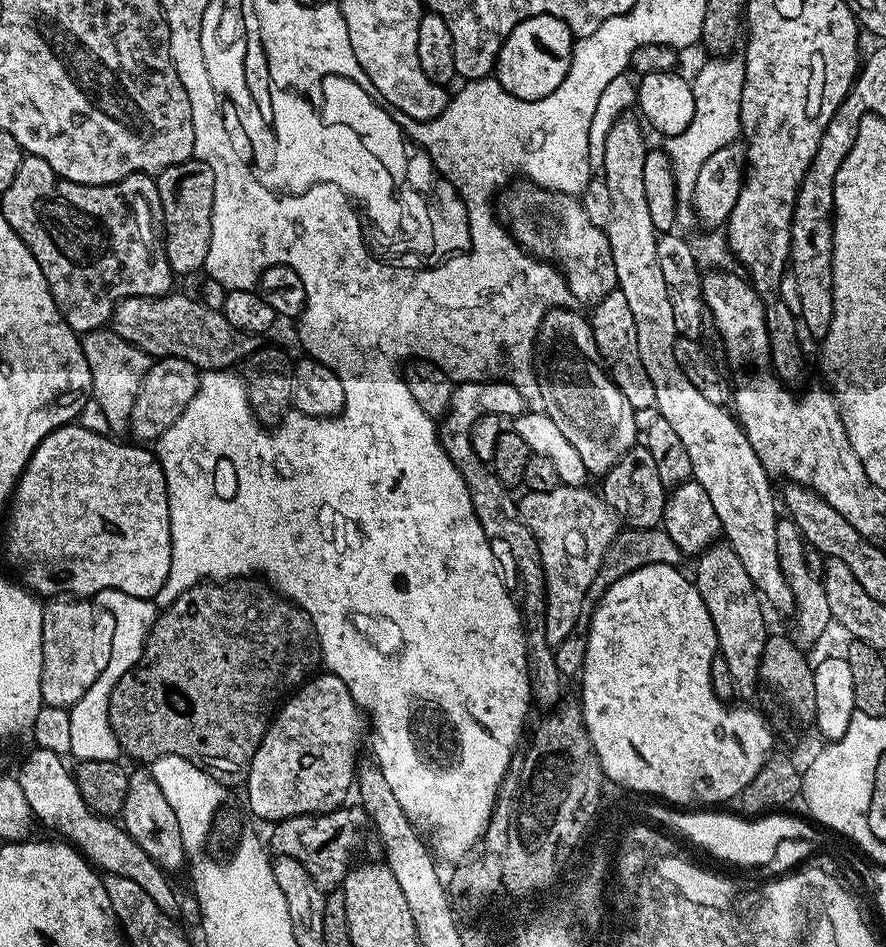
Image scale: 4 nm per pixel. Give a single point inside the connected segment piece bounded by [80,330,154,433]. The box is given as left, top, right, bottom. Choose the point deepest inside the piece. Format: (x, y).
(117, 368)

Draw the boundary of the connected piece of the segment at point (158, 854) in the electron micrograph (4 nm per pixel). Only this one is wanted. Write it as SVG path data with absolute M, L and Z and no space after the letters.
M133 771L128 778L126 802L122 813L122 827L130 837L142 846L142 850L158 865L158 867L171 870L180 868L184 864L186 849L182 842L182 830L178 826L178 814L174 814L174 806L166 802L166 794L154 782L151 771Z

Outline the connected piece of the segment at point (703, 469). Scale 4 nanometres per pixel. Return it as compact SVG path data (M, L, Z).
M630 115L620 116L606 136L602 177L611 195L611 213L606 231L610 254L614 254L617 285L622 294L626 294L626 303L634 314L634 330L638 330L638 358L642 358L642 366L646 366L650 382L654 382L654 408L680 435L690 454L693 467L691 479L698 481L702 490L710 494L710 502L720 519L723 539L732 547L734 554L738 554L756 591L769 609L791 613L796 606L794 594L782 574L778 542L774 538L778 500L772 497L773 481L762 462L758 462L758 454L754 454L754 446L750 446L739 419L727 407L698 394L690 378L682 374L682 366L678 366L678 358L674 354L678 339L674 313L666 294L666 281L662 279L662 266L658 266L656 261L658 233L654 221L650 219L644 188L644 164L650 148L644 145L644 136L640 133L641 121Z

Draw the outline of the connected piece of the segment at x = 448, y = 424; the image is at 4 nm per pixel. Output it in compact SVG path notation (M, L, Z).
M466 380L457 383L452 389L452 398L448 407L448 415L443 417L438 424L438 435L440 445L446 450L446 454L450 458L450 462L454 462L454 466L458 470L458 474L462 474L462 478L466 482L466 486L470 490L470 500L476 508L480 525L484 528L489 541L505 544L508 552L512 555L512 564L516 567L516 576L520 579L520 596L518 592L518 607L520 615L524 621L524 638L528 641L528 680L532 683L532 699L535 707L538 709L552 710L560 703L562 693L560 693L560 683L562 677L555 665L555 654L553 645L549 644L546 638L546 606L548 598L544 595L544 565L540 563L540 547L536 541L535 534L528 529L526 522L520 517L520 505L517 497L510 494L510 489L499 481L492 471L491 467L482 459L478 458L474 446L470 443L470 430L474 428L474 422L478 422L478 418L482 418L486 414L494 414L501 418L515 418L521 416L526 410L526 401L522 394L518 394L518 390L513 384L506 380Z

